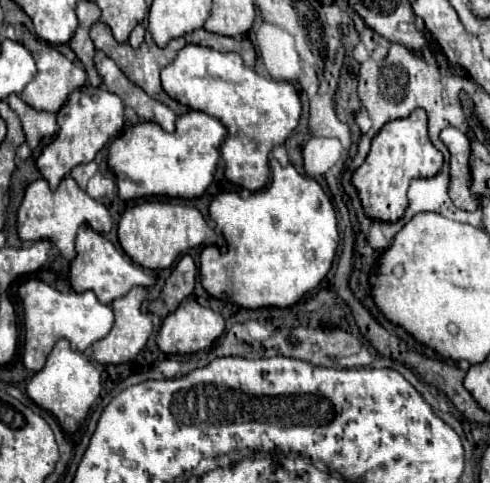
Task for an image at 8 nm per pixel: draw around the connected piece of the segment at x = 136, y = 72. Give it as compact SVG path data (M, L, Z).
M99 21L99 23L95 23L95 27L91 29L91 39L93 39L93 43L95 43L95 49L101 49L107 57L111 57L111 59L119 65L119 69L127 75L127 79L129 79L131 83L135 83L137 87L141 87L149 97L153 97L153 99L161 101L163 105L171 107L177 117L181 117L181 115L185 115L185 113L189 111L185 105L175 103L175 101L161 89L161 81L159 81L159 71L163 69L163 57L167 57L167 59L175 57L175 53L177 53L183 45L187 45L187 41L185 41L183 37L173 39L165 49L161 49L161 47L157 47L157 45L153 43L151 35L147 31L145 39L143 43L141 43L141 47L139 47L139 49L131 49L129 43L115 43L115 39L113 39L113 35L111 35L111 29L109 29L105 23Z

